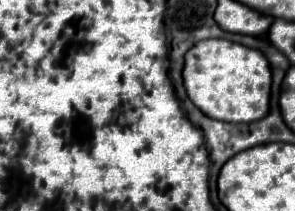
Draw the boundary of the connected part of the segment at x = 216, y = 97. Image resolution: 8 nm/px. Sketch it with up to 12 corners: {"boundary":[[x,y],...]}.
{"boundary":[[226,39],[190,47],[182,77],[204,115],[266,115],[272,71]]}

